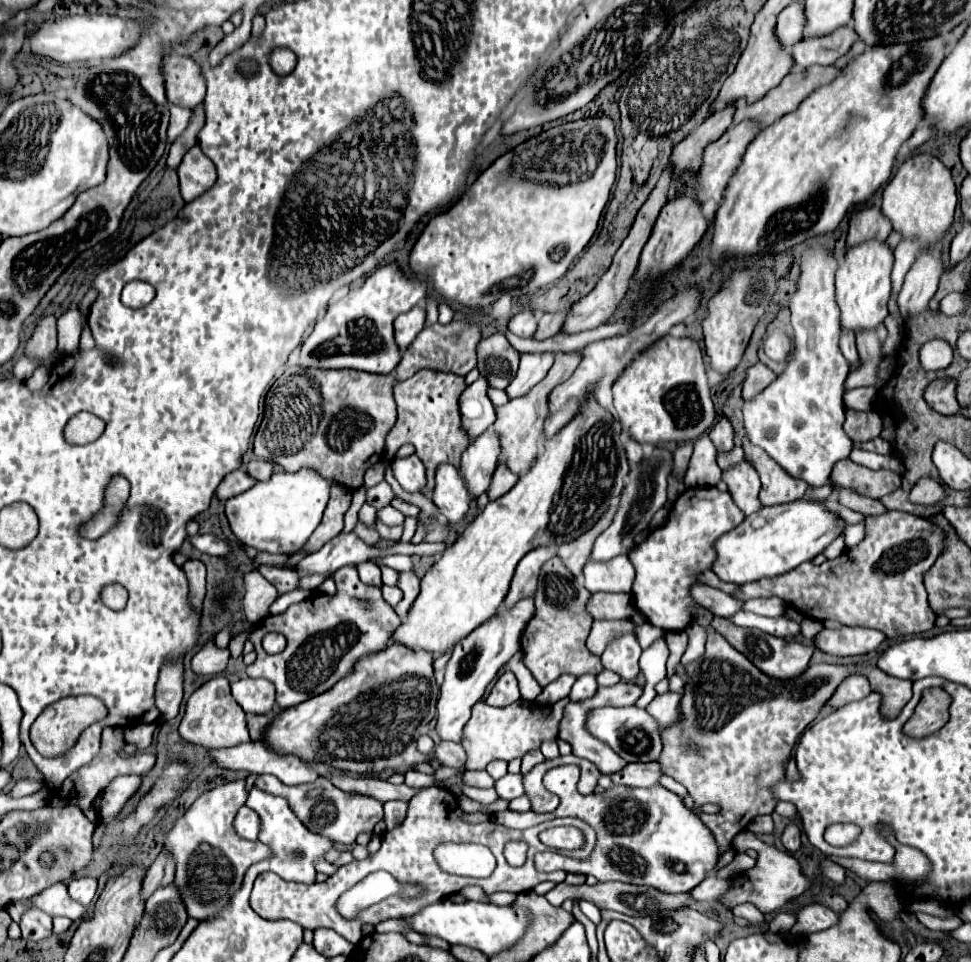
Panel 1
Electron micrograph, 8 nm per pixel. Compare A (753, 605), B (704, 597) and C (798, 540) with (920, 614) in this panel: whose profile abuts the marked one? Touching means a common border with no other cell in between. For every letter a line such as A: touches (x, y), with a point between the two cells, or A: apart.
A: touches (769, 596)
B: touches (738, 598)
C: touches (777, 575)

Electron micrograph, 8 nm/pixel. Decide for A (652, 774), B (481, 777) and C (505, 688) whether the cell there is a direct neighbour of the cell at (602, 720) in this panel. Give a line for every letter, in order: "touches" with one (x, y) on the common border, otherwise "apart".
A: touches (643, 762)
B: apart
C: apart

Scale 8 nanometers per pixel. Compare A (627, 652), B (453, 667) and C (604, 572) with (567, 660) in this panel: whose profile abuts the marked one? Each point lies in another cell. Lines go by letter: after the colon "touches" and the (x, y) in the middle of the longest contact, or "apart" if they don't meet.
A: touches (601, 662)
B: touches (529, 621)
C: touches (585, 585)

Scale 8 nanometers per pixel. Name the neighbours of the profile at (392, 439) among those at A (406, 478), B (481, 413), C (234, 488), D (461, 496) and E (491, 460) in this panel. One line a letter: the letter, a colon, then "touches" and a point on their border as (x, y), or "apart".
A: touches (418, 457)
B: touches (461, 415)
C: apart
D: touches (438, 468)
E: touches (462, 454)

